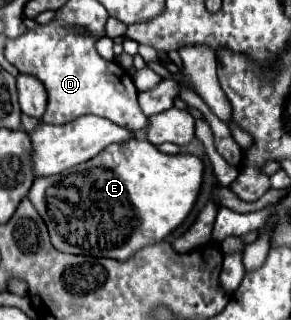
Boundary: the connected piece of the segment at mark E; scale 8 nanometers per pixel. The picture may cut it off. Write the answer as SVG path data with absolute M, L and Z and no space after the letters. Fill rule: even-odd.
M131 139L121 145L109 145L91 161L75 165L75 169L67 169L67 173L57 173L55 177L39 177L27 197L47 223L51 243L59 251L127 261L141 247L165 241L165 237L189 217L203 185L203 171L205 165L197 155L165 155L149 141Z

